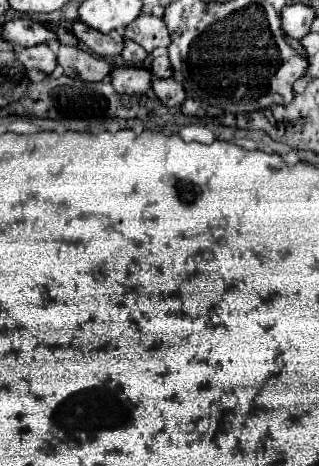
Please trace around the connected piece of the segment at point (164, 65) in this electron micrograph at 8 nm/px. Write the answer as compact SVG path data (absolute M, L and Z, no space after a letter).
M166 55L154 59L152 73L154 73L154 77L172 77L172 65L170 65L170 61L168 61Z

